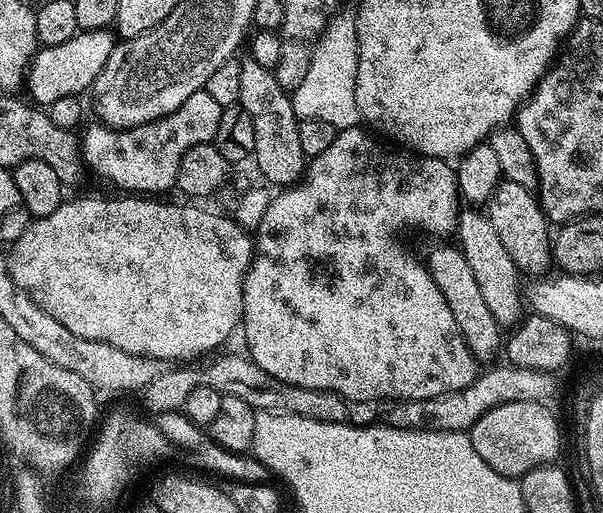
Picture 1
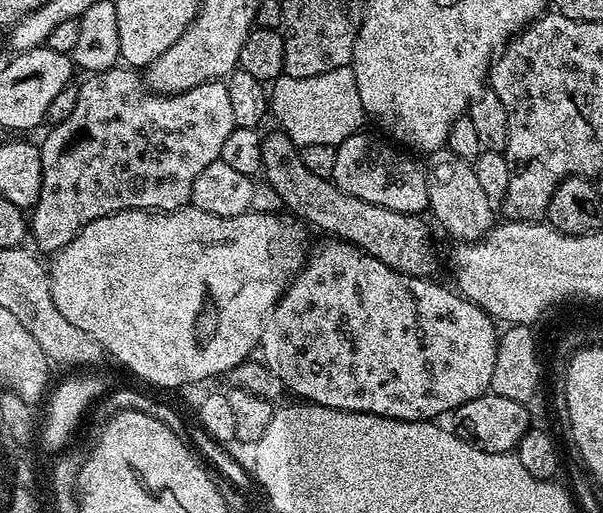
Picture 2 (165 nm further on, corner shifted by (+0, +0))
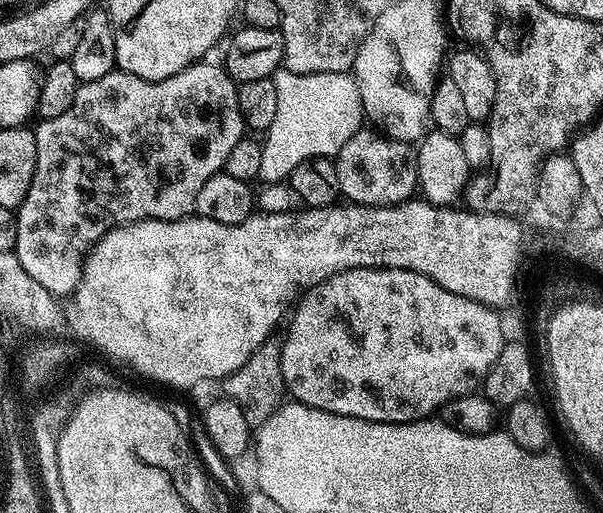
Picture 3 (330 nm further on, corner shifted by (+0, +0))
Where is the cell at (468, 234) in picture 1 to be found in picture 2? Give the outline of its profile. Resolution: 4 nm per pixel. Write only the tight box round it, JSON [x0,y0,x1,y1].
[426,146,494,242]

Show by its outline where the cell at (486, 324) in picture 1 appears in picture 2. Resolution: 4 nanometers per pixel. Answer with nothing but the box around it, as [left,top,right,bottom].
[262,130,440,277]

